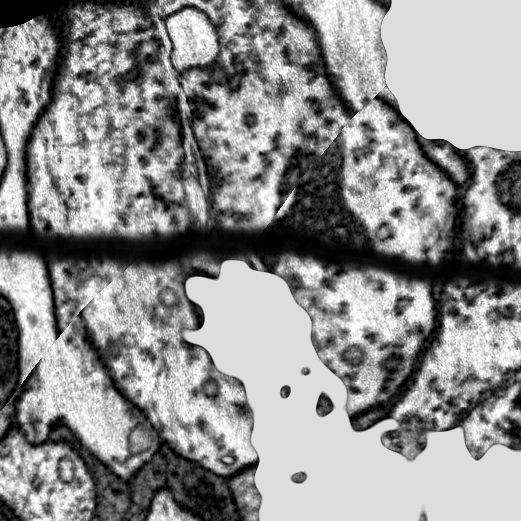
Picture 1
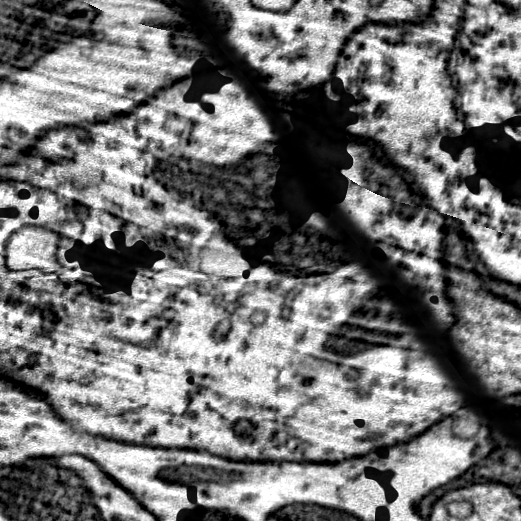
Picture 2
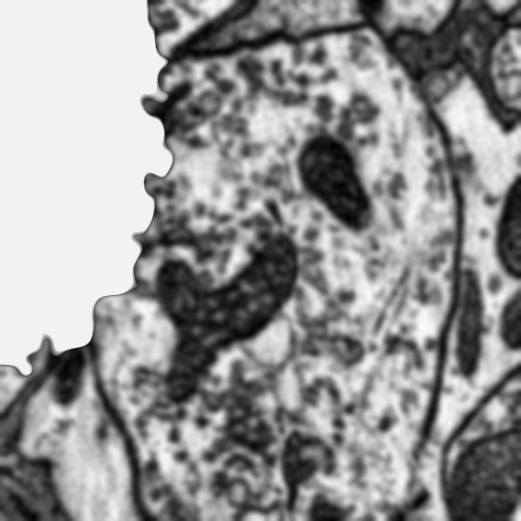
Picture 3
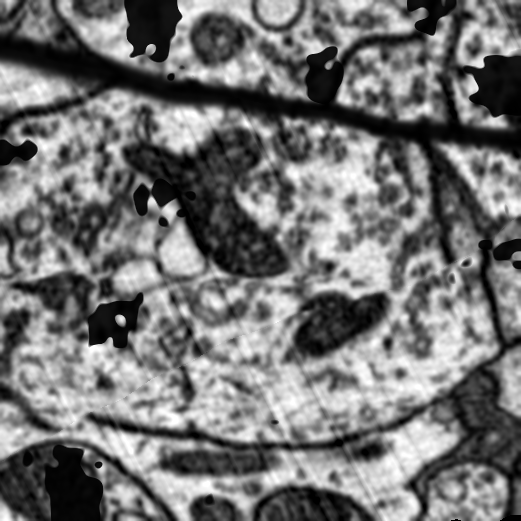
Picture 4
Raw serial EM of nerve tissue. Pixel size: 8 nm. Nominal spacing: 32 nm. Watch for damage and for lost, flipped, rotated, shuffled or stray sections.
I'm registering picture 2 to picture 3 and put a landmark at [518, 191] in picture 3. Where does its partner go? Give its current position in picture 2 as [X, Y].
[346, 518]

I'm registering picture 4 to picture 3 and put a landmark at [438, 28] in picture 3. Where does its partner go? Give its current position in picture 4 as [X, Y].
[506, 411]

